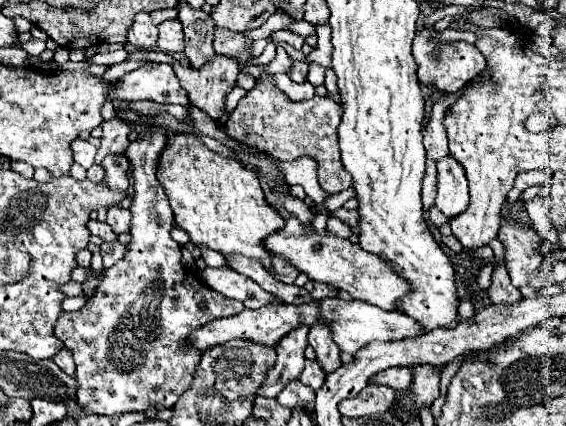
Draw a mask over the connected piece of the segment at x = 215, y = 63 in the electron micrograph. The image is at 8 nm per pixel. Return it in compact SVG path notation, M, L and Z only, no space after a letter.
M136 51L130 54L128 59L171 64L179 82L181 82L181 86L187 90L191 104L197 106L197 108L201 108L203 112L207 112L213 120L219 120L219 118L223 116L225 96L227 96L227 92L235 86L235 80L237 80L237 74L239 74L239 62L237 62L237 60L231 60L231 56L219 56L219 54L213 54L211 60L207 60L207 64L203 64L203 68L197 68L197 70L193 70L193 68L183 68L172 55L161 51Z

